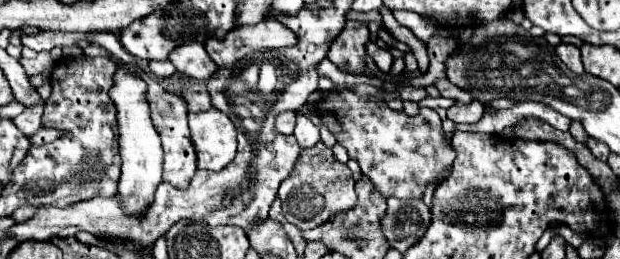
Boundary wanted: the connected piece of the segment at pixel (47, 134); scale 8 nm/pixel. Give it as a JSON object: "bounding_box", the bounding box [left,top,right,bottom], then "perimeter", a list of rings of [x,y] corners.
{"bounding_box":[29,127,62,146],"perimeter":[[[41,127],[36,133],[29,136],[29,140],[32,144],[39,146],[53,142],[57,138],[60,138],[60,136],[62,136],[62,132],[60,132],[60,130]]]}

